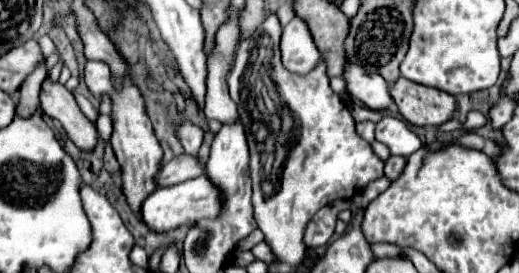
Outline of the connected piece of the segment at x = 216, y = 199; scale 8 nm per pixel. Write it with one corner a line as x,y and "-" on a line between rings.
204,176
200,178
192,178
186,180
182,184
176,186
168,186
168,188
156,188
152,194
148,194
146,202
142,202
140,206
140,220
156,234
160,232
168,232
168,230
176,230
180,224
194,224
200,218
216,218
216,214
220,212
220,192
216,186
212,186
212,182

